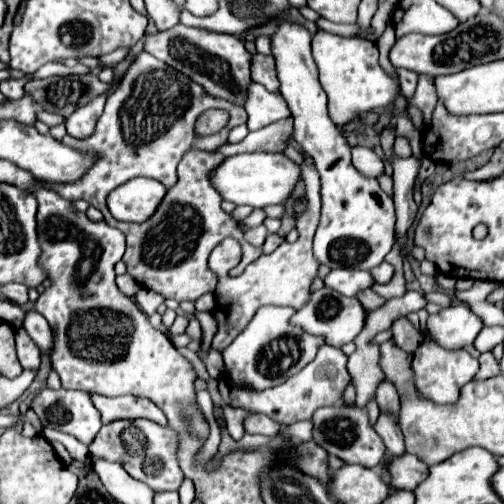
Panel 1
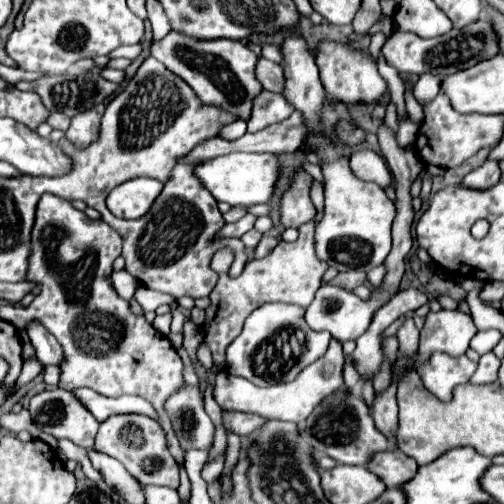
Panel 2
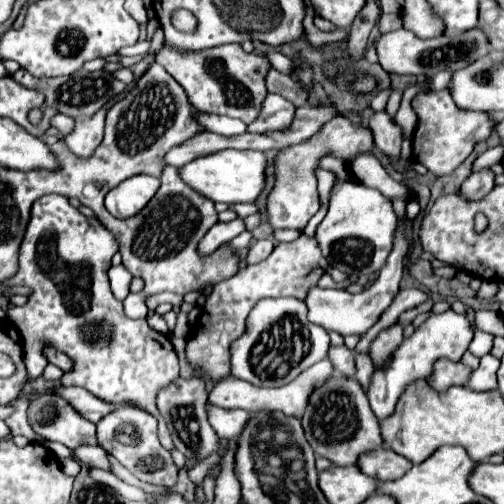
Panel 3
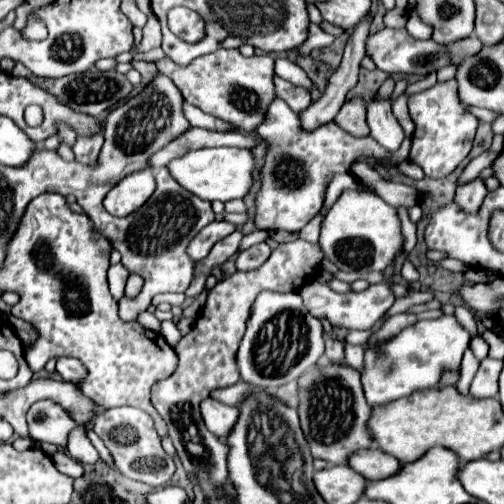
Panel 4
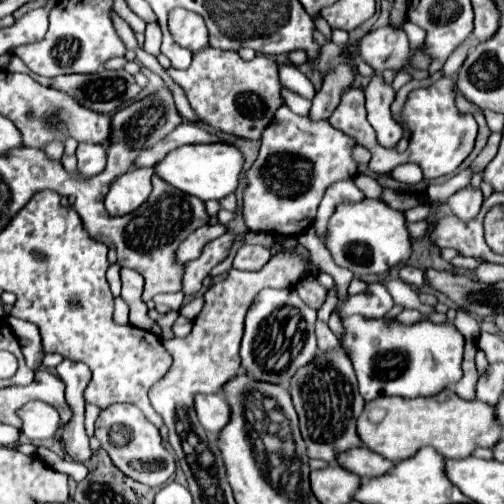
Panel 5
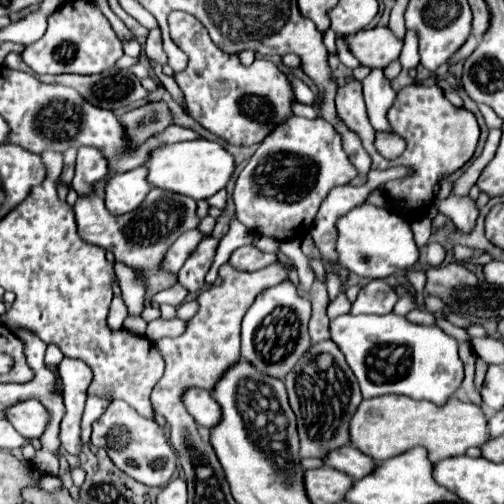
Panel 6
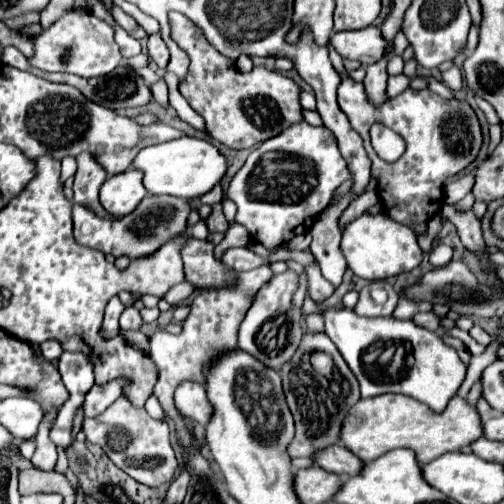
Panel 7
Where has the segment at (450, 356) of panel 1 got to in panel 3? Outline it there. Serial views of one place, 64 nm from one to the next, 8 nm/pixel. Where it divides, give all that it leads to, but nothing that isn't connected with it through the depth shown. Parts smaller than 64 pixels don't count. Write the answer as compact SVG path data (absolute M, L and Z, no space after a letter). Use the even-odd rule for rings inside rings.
M438 360L434 364L434 374L428 380L428 384L438 390L444 392L450 386L456 384L464 384L470 378L470 370L462 364L462 362L450 362L450 360Z

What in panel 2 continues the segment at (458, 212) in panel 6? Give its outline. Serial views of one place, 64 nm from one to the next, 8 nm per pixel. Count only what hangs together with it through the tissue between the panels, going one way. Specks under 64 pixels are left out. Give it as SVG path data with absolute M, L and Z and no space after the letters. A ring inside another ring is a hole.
M484 162L480 168L472 170L470 174L466 174L464 178L464 186L472 188L472 190L488 190L492 186L496 186L500 180L500 170L498 170L498 162Z

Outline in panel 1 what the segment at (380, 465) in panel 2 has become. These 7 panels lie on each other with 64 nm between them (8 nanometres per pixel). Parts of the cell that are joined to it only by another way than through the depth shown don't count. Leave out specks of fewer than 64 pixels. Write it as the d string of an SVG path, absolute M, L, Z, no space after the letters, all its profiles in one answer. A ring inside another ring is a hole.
M412 454L392 456L386 462L386 470L390 474L390 486L396 490L414 490L428 474L428 466Z

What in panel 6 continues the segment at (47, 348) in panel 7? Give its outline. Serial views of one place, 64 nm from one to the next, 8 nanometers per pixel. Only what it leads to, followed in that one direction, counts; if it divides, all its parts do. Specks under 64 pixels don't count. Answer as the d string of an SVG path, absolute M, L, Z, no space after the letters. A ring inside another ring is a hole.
M48 344L48 350L46 350L46 366L48 368L56 368L62 358L64 358L64 354L54 344Z

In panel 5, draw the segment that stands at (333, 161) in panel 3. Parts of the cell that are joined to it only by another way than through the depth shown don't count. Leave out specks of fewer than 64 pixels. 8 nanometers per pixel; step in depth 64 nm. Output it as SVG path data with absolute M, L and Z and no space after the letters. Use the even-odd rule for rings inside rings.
M352 180L336 182L326 190L326 194L324 194L324 198L318 206L316 220L314 220L314 230L324 244L326 244L326 238L328 238L328 220L332 218L330 214L334 212L334 208L344 204L344 202L356 202L356 200L362 200L362 198L364 198L364 192L358 190Z

